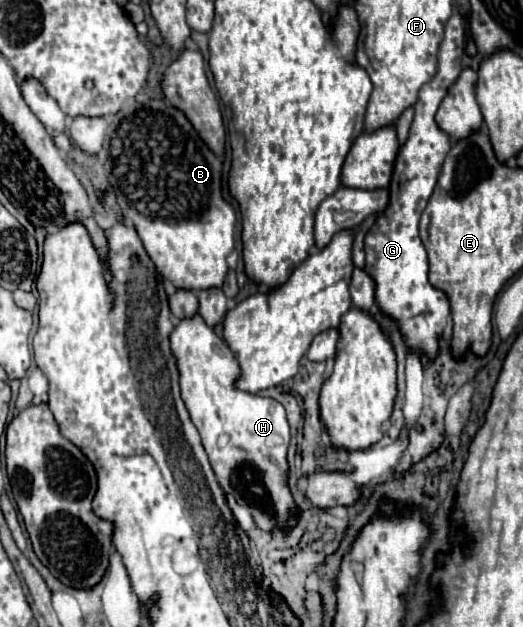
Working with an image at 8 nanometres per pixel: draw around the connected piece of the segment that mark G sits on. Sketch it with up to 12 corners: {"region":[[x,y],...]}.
{"region":[[451,16],[419,92],[389,206],[365,236],[375,302],[435,360],[449,300],[419,216],[451,150],[435,112],[463,70]]}

